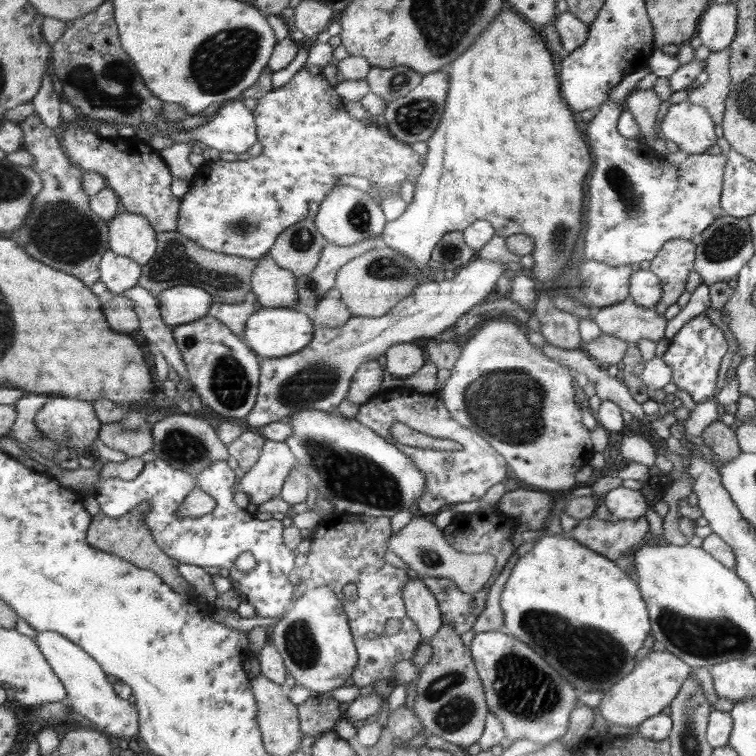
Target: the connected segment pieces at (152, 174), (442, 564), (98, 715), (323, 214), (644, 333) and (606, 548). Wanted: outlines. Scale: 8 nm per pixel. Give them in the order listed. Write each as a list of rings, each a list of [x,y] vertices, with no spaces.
[[[63,124],[59,130],[59,138],[64,154],[75,167],[101,174],[107,187],[124,206],[124,210],[144,216],[155,231],[176,231],[181,200],[171,192],[173,176],[168,165],[148,142],[135,136],[128,139],[120,136],[112,139],[101,138],[80,126],[65,125],[71,124]]]
[[[418,515],[397,534],[390,536],[387,552],[398,555],[411,570],[422,578],[449,579],[456,583],[461,592],[472,594],[482,589],[490,579],[495,567],[495,557],[489,553],[466,554],[455,550],[440,529],[436,527],[432,517]]]
[[[38,631],[38,636],[33,640],[39,651],[44,654],[47,664],[66,687],[66,699],[70,699],[70,709],[74,714],[88,718],[100,730],[119,739],[130,741],[139,736],[139,716],[135,704],[118,698],[113,684],[108,682],[107,675],[94,658],[56,631]]]
[[[352,186],[337,187],[320,205],[314,219],[318,232],[334,246],[354,246],[366,238],[379,236],[386,224],[381,206]]]
[[[631,297],[610,306],[593,309],[592,319],[602,333],[623,342],[640,343],[650,340],[656,344],[666,337],[667,320],[655,309],[638,306]]]
[[[597,516],[583,518],[566,536],[612,561],[631,554],[649,532],[646,517],[622,520],[601,520]]]

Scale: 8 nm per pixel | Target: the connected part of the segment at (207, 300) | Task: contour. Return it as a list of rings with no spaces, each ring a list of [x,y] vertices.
[[[198,286],[166,288],[157,298],[162,320],[171,327],[208,315],[213,301],[213,297]]]

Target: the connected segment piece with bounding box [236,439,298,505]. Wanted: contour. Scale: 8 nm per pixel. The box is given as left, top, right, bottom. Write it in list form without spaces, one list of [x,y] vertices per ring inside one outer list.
[[[266,439],[259,459],[241,479],[238,479],[236,489],[248,494],[250,503],[260,505],[279,496],[288,474],[297,465],[298,459],[286,441]]]

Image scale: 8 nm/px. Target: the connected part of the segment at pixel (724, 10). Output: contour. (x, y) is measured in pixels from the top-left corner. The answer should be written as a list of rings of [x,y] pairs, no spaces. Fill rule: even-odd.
[[[728,2],[710,3],[700,15],[696,35],[711,52],[728,49],[737,29],[737,8]]]

